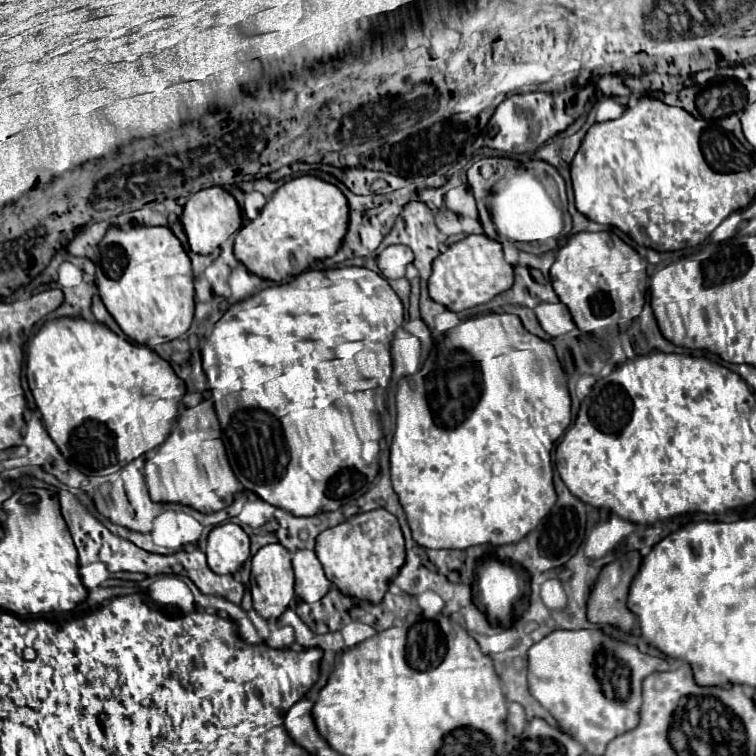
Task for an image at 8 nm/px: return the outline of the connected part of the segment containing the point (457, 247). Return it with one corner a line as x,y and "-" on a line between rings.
468,235
462,241
450,245
432,263
432,275
428,279
430,297
450,311
466,311
476,305
492,301
498,293
510,289
514,283
512,265
502,255
502,245
486,235

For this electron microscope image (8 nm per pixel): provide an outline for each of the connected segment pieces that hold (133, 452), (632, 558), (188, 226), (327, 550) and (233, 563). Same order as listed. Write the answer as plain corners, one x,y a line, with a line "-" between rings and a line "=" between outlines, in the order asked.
70,317
44,323
38,335
28,343
26,379
50,439
64,459
84,475
116,473
126,463
162,445
166,435
170,435
178,403
186,393
184,381
178,379
170,363
158,357
152,349
120,339
102,323
=
632,551
632,553
626,553
626,555
618,557
616,561
608,563
608,565
602,569
602,573
600,573
600,577
598,577
598,581
596,581
594,589
592,589
592,595
590,595
590,599
588,599
588,621
590,621
590,623
614,625
614,627
618,627
618,629
622,629
622,631
632,631
636,617
628,611
628,607
626,607
626,597
628,597
630,583
632,583
632,579
634,579
634,575
638,573
640,565
642,565
640,553
638,553
638,551
=
208,187
208,189
202,189
188,197
180,221
182,221
184,233
188,237
190,249
200,255
210,255
232,233
236,233
240,229
242,215
240,215
240,207
238,207
236,199
228,191
224,191
222,187
=
374,509
368,513
360,513
354,521
344,521
332,529
326,529
316,539
316,555
324,567
326,577
344,593
356,599
366,599
368,603
380,603
388,591
390,581
398,571
402,569
406,561
406,547
404,547
404,535
400,531
398,519
388,513
386,509
=
224,523
208,535
208,565
218,575
232,575
250,559
250,537
236,523

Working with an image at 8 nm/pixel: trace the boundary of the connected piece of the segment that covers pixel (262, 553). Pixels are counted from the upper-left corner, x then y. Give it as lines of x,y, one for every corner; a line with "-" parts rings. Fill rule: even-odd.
266,545
252,557
252,599
254,609
266,619
274,621
278,619
294,599
294,571
290,563
292,555
282,545

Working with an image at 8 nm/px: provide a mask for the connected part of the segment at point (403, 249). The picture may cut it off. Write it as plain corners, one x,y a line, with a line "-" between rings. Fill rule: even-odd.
390,245
378,255
376,261
386,279
400,279
406,273
406,265
414,261
414,253
406,245

